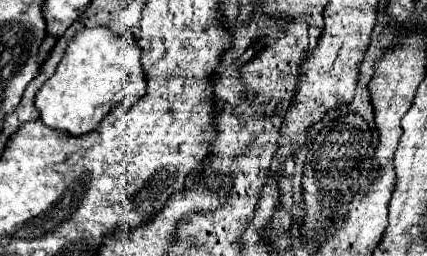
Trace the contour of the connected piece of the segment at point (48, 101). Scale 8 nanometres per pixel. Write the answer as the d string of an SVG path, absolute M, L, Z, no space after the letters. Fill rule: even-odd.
M105 27L79 31L71 39L55 75L37 91L35 107L41 113L41 121L73 137L97 129L111 105L120 103L129 108L145 95L146 81L140 59L141 48L131 33L117 37Z

